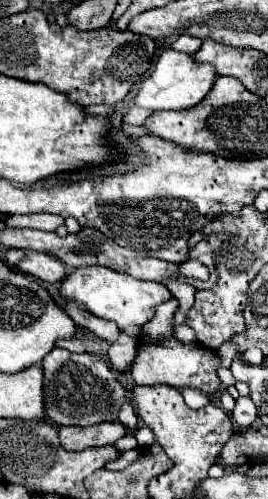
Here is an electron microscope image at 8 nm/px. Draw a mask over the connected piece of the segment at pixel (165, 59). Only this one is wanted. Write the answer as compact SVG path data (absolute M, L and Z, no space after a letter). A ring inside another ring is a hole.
M172 48L164 50L156 62L156 70L152 76L142 84L138 96L134 98L136 106L150 108L150 110L186 110L202 102L202 98L214 86L218 74L214 74L214 66L204 62L196 62L192 56L184 52L176 52Z

